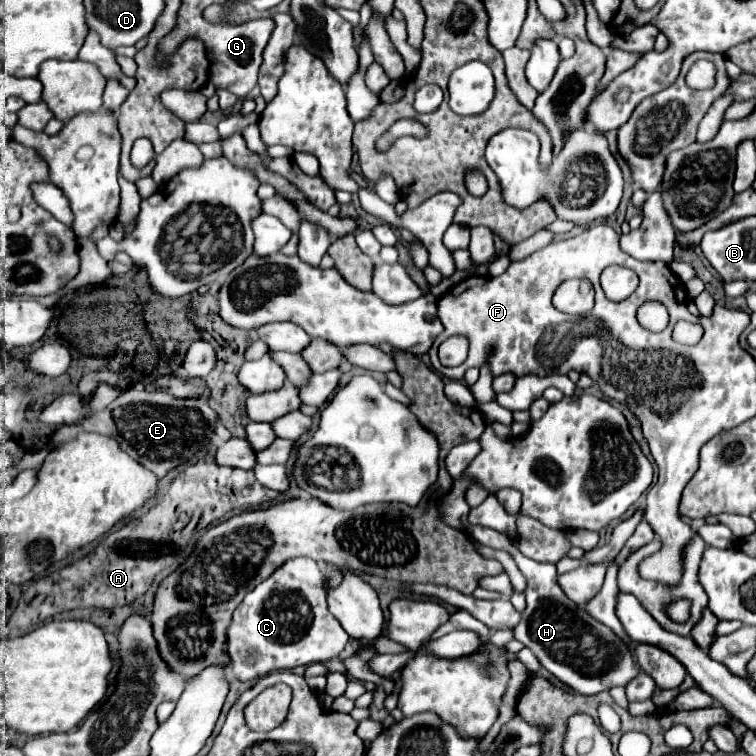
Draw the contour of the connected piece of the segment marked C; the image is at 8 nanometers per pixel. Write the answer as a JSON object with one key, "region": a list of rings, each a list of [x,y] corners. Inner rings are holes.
{"region":[[[291,558],[281,568],[277,568],[267,580],[255,586],[233,612],[233,622],[229,626],[229,656],[231,656],[231,672],[239,682],[253,682],[271,672],[291,670],[297,666],[307,666],[311,662],[323,662],[335,658],[343,652],[349,636],[341,628],[341,624],[329,616],[325,604],[325,588],[323,582],[331,576],[331,584],[341,580],[339,570],[327,566],[323,562],[315,562],[311,558]]]}

